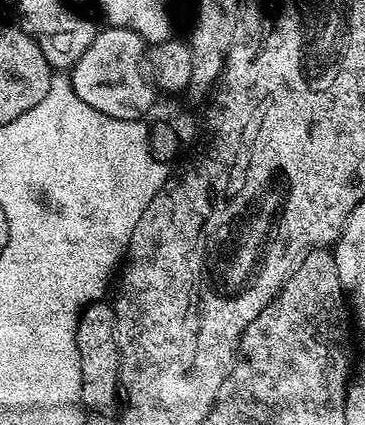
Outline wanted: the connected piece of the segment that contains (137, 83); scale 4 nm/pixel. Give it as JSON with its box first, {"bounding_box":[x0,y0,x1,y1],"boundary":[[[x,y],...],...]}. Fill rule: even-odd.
{"bounding_box":[76,26,154,119],"boundary":[[[106,26],[98,30],[95,41],[79,57],[76,70],[85,71],[83,97],[87,105],[99,109],[101,113],[116,119],[140,119],[153,103],[154,88],[146,76],[143,60],[147,44],[139,33],[122,27]],[[101,51],[109,51],[109,63],[101,63]]]}

